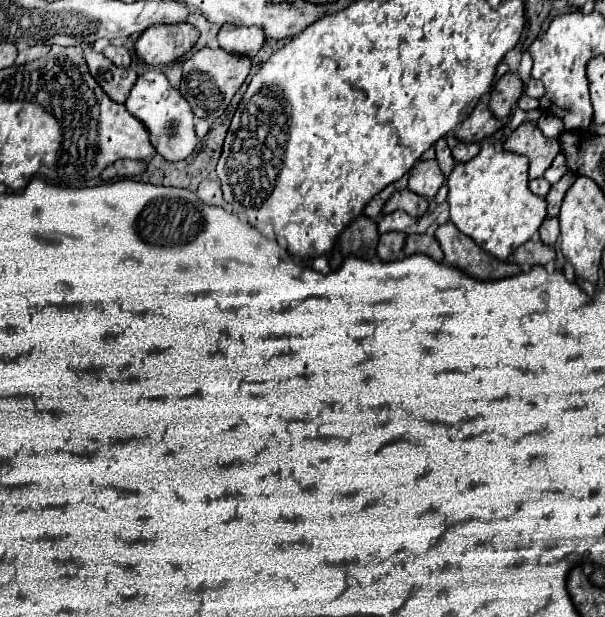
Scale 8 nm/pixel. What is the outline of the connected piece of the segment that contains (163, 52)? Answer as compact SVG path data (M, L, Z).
M191 23L153 25L141 33L135 43L135 53L147 65L167 65L191 51L199 31Z

